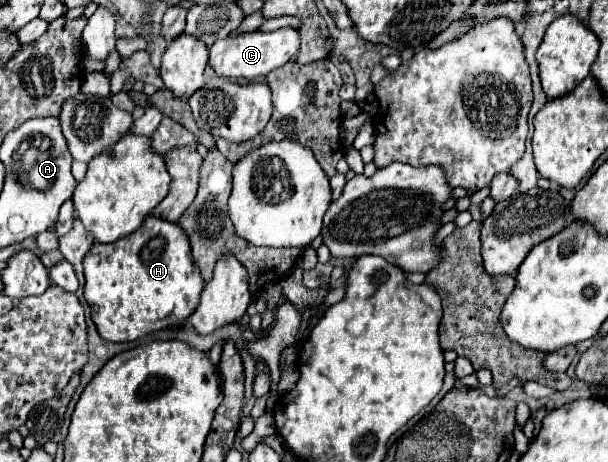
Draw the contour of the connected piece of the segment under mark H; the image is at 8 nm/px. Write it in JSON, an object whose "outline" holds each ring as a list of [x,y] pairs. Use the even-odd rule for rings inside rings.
{"outline":[[[147,215],[141,227],[113,243],[93,243],[83,259],[85,299],[99,335],[113,343],[133,341],[151,331],[179,325],[199,305],[205,287],[191,259],[189,239],[179,223]],[[161,323],[163,327],[151,327]]]}

